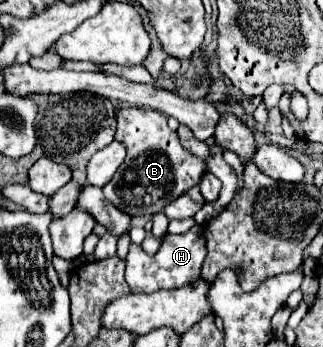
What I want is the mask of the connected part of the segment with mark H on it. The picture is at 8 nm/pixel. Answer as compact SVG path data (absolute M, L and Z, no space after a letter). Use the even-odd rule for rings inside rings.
M196 224L184 234L166 234L160 250L154 256L144 254L140 246L132 244L126 256L126 282L130 286L130 292L132 294L152 294L156 290L180 288L180 286L200 280L200 268L206 258L206 240L204 240L202 230L204 228Z

